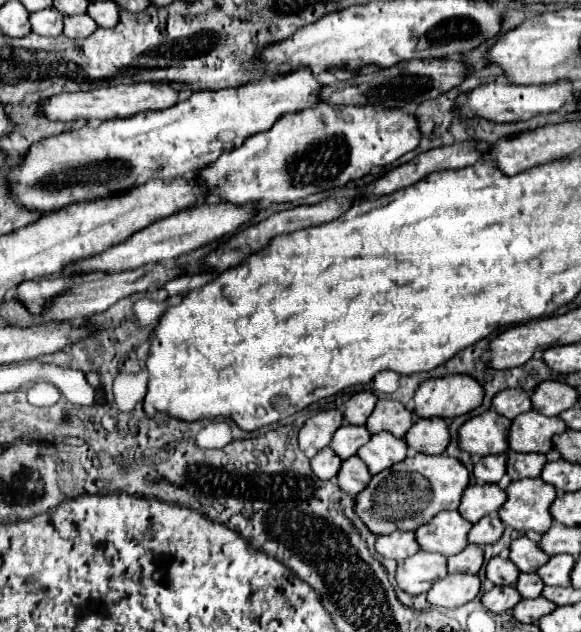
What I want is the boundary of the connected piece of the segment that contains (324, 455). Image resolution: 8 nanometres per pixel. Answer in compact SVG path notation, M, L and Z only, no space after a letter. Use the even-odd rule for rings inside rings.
M324 448L310 460L310 464L312 464L312 470L316 472L316 476L320 476L322 480L332 480L338 476L342 460L340 460L340 456L336 456L336 452L332 448Z

